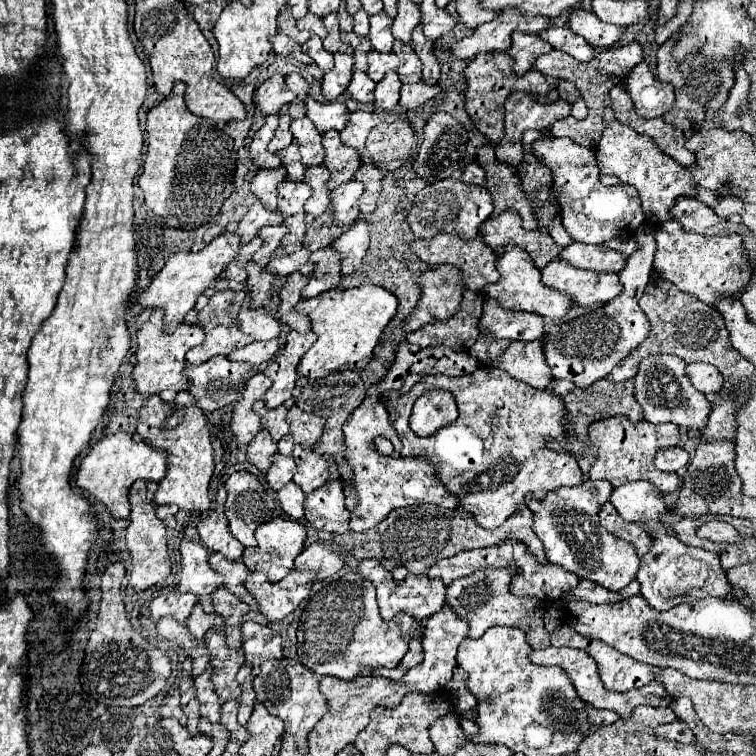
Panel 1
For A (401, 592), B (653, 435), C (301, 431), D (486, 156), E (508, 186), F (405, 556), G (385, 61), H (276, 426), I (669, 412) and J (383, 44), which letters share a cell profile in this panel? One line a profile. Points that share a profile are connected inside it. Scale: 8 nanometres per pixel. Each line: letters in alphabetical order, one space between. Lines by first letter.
A
B
C
D E
F
G
H
I
J

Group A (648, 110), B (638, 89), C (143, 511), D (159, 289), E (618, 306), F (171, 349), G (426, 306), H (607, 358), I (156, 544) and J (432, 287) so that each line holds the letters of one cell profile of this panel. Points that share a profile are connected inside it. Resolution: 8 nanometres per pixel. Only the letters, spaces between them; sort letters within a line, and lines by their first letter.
A B
C I
D
E H
F
G J

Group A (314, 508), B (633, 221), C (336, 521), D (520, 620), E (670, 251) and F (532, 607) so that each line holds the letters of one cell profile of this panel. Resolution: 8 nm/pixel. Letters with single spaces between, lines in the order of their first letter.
A C
B
D F
E

